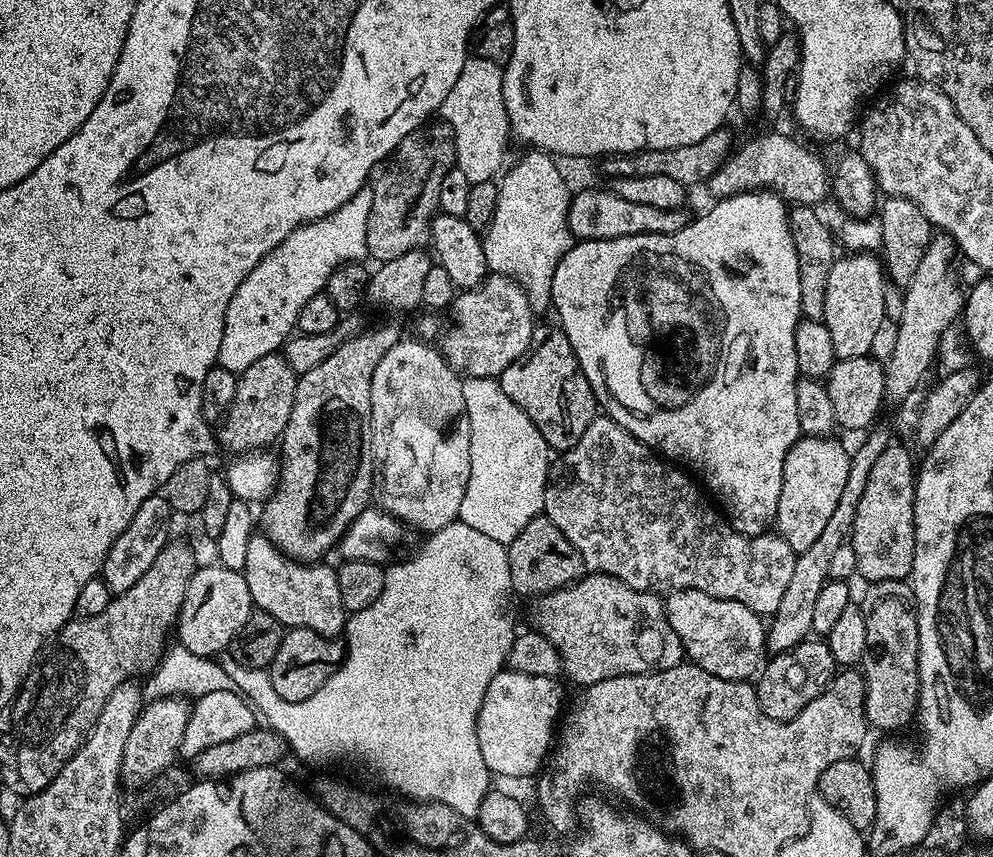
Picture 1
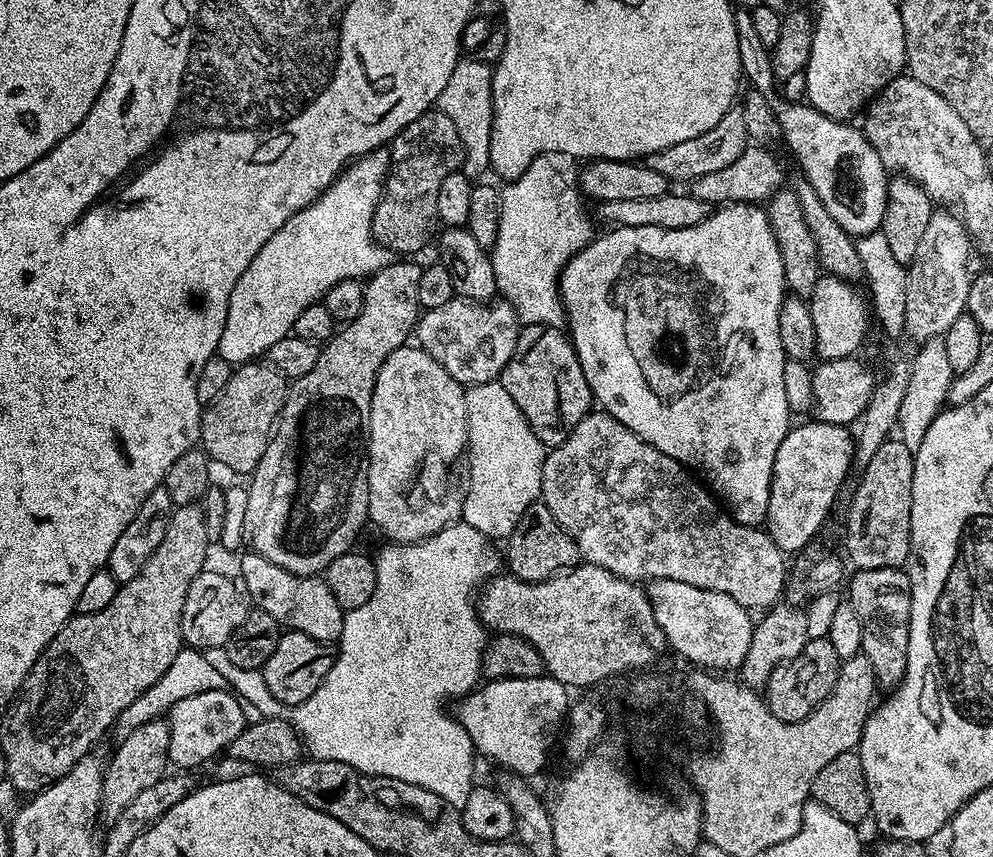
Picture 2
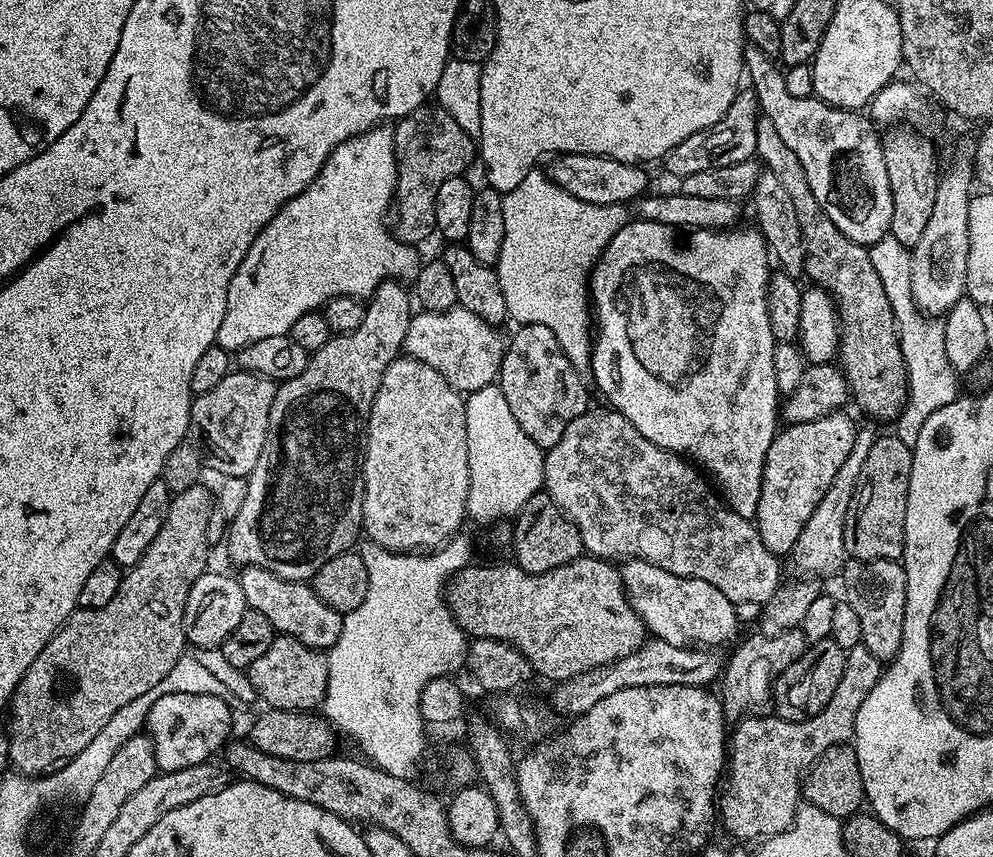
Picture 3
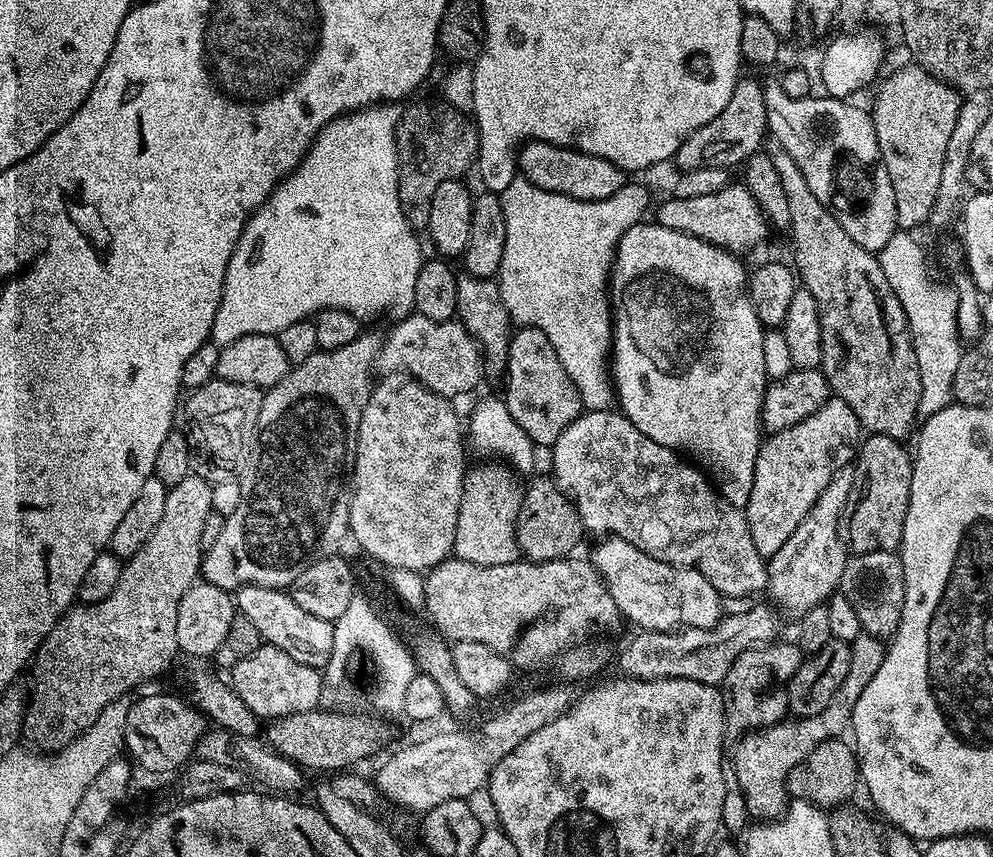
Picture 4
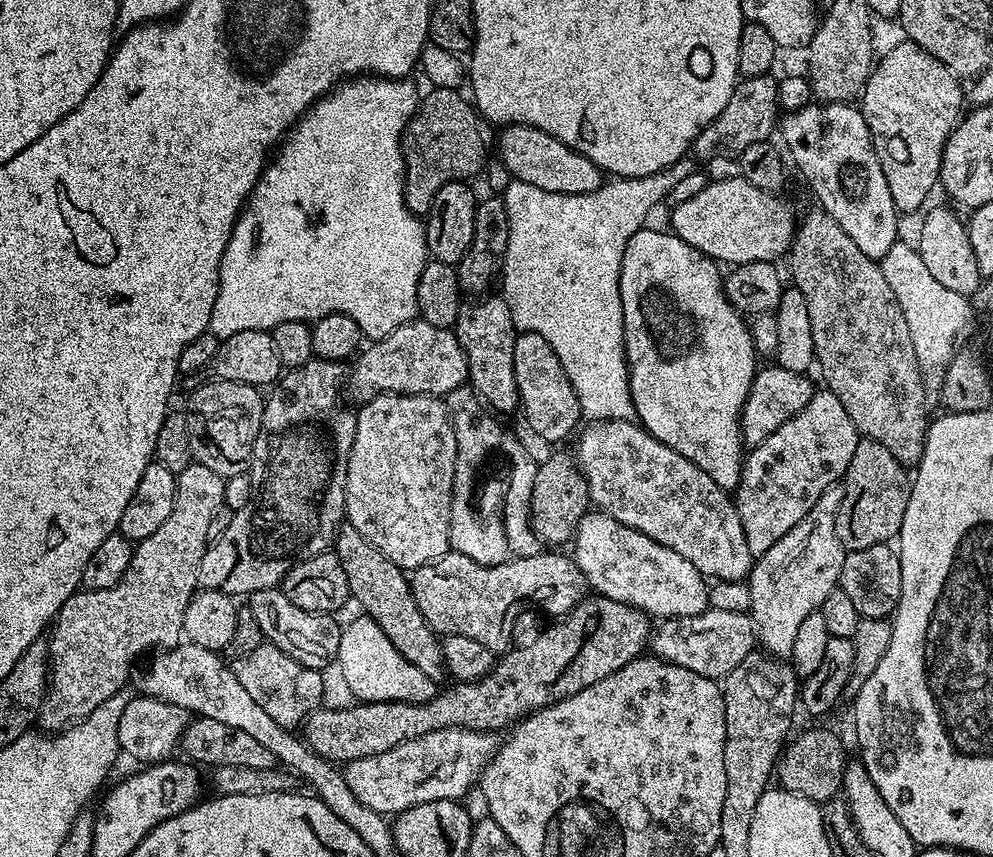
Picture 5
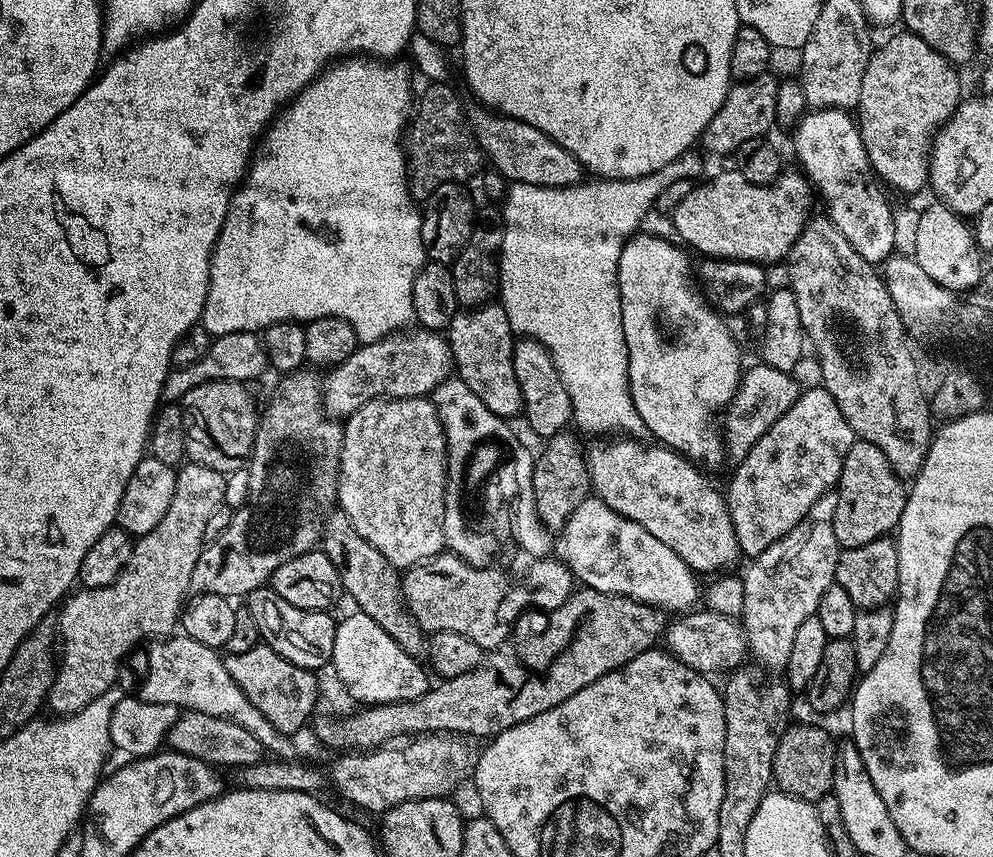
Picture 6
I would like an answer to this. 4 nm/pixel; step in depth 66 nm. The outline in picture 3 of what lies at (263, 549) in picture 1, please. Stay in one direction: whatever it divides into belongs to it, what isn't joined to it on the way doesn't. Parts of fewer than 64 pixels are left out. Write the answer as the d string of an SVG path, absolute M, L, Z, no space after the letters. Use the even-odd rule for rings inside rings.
M247 566L239 569L238 579L242 586L242 594L246 598L248 607L258 610L258 614L265 616L265 618L275 626L279 635L289 636L298 642L302 642L307 648L317 650L330 650L336 645L338 638L342 638L344 616L338 610L326 606L326 602L322 602L322 598L318 598L318 594L313 590L311 583L298 580L283 580L282 577L278 574L274 574L270 570L249 568Z

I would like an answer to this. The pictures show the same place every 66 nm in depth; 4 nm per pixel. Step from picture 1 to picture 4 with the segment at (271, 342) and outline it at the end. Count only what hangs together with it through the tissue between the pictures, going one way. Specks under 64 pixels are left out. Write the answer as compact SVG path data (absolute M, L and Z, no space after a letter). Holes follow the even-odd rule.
M396 102L371 104L369 108L360 108L357 112L350 112L347 116L339 116L332 120L312 141L308 147L308 154L300 161L300 166L289 172L275 190L268 196L268 201L261 208L257 208L248 217L248 224L242 230L242 238L238 238L238 246L230 258L230 266L226 270L226 282L222 290L222 302L218 306L218 314L214 318L214 326L210 339L221 346L234 342L246 334L266 334L274 336L290 322L307 320L315 317L316 313L327 308L338 308L354 313L362 322L368 322L371 316L380 316L383 312L392 311L393 317L403 318L414 308L414 282L418 282L418 270L422 263L420 256L420 240L408 219L398 198L398 174L400 163L396 153L396 127L400 121L401 105Z

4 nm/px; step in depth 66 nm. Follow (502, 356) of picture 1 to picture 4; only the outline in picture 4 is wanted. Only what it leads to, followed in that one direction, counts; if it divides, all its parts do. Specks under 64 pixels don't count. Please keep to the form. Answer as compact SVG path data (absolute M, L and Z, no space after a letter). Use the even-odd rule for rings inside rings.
M409 314L395 321L388 340L383 341L382 351L378 361L378 368L384 374L403 374L408 378L415 378L420 383L426 385L432 392L439 396L457 398L464 396L467 392L472 392L480 384L480 379L485 379L484 358L480 350L480 345L476 339L464 329L464 325L459 319L443 320L434 322L430 318L419 314Z

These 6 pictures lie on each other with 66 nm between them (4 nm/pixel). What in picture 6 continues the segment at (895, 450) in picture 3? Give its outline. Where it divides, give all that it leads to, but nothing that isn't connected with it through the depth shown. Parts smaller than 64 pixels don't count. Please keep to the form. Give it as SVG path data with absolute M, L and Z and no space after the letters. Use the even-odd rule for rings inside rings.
M856 438L853 439L850 450L842 462L840 482L834 489L836 509L834 510L834 538L841 549L857 548L858 546L876 539L877 536L887 533L887 528L895 529L900 522L900 515L904 512L906 499L906 484L890 466L886 454L878 446Z

